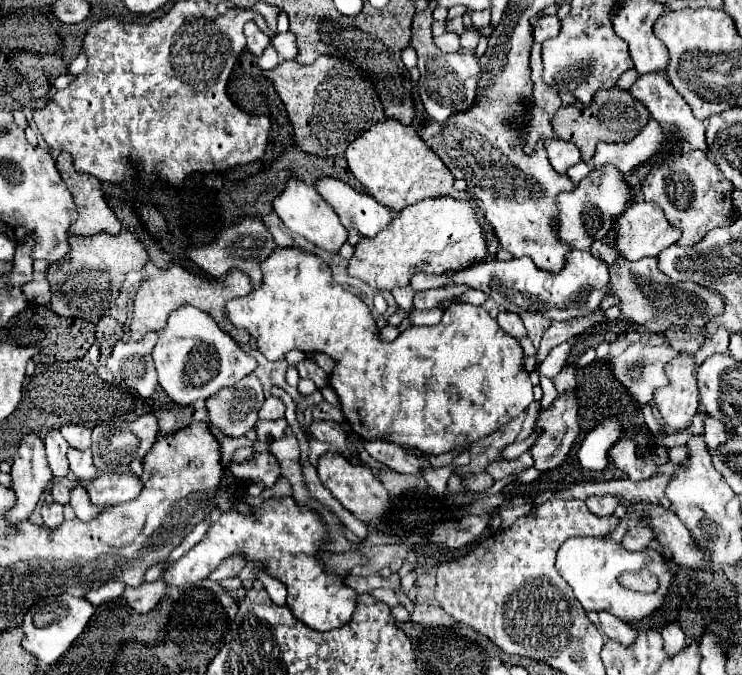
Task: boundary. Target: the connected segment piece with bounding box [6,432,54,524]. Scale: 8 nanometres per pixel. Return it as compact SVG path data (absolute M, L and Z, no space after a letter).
M26 434L14 454L14 460L12 460L12 490L16 492L16 506L6 514L6 522L8 524L18 524L22 520L26 520L32 510L36 508L40 496L44 494L44 490L48 488L50 480L54 476L50 476L50 468L46 468L46 452L44 452L44 440L38 436L38 434Z

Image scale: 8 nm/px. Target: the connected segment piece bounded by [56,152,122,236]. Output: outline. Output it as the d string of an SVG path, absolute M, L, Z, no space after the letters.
M60 152L56 164L78 210L76 222L70 224L70 236L94 236L100 232L116 236L122 230L122 224L108 208L100 190L100 180L90 174L76 172L68 152Z

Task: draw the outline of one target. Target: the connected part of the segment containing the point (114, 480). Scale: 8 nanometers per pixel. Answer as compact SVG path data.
M130 472L102 474L102 476L96 476L86 486L90 502L96 504L98 508L110 508L110 506L130 502L140 494L140 490L142 490L140 480Z

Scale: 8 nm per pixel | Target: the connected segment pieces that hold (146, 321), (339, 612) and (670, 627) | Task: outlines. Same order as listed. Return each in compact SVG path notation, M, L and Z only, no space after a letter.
M152 262L146 264L146 268L137 271L132 271L128 274L126 284L122 288L128 288L128 294L132 296L130 302L130 312L128 316L132 316L130 328L128 328L128 338L130 340L140 340L146 332L150 330L162 330L166 324L166 318L170 316L170 312L174 312L176 308L184 306L184 304L194 304L196 308L200 308L202 312L210 314L216 324L226 330L240 346L246 346L250 342L250 334L246 330L238 330L232 326L232 322L228 322L226 318L226 310L224 304L230 298L238 298L238 296L246 296L252 288L250 278L240 272L240 270L230 270L226 276L222 278L200 278L190 274L188 270L180 268L180 266L170 266L166 270L156 267Z
M290 496L270 498L262 508L256 508L256 512L260 514L258 520L244 518L234 510L224 512L220 520L210 526L208 534L164 572L162 580L166 586L186 588L198 580L208 578L224 558L232 556L234 552L244 552L248 560L262 562L270 576L286 584L286 604L292 608L298 620L322 632L346 624L356 606L356 592L344 586L344 578L328 574L324 564L314 558L324 534L320 520L308 508L300 508Z
M668 622L664 628L662 628L662 638L664 638L664 642L666 642L666 652L670 654L670 656L674 656L674 654L678 654L682 648L684 648L684 640L686 640L686 636L684 636L684 632L682 632L682 628L676 624L676 622Z

